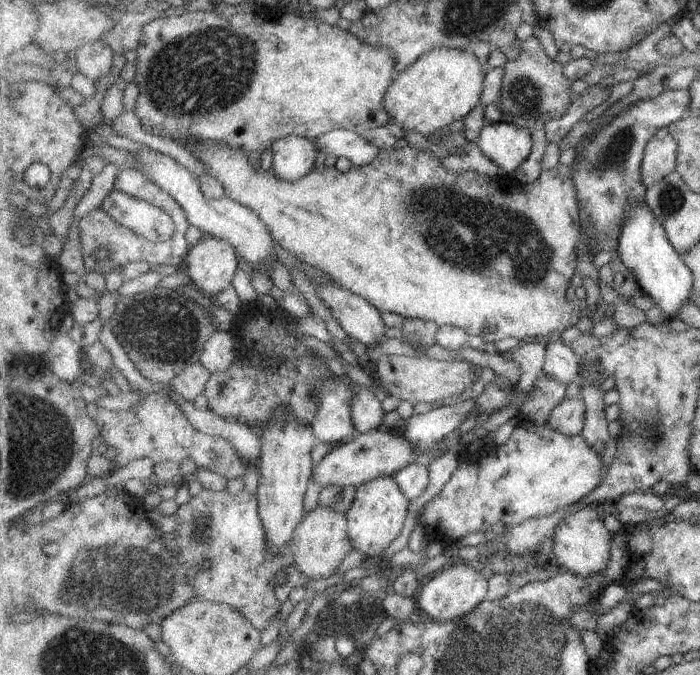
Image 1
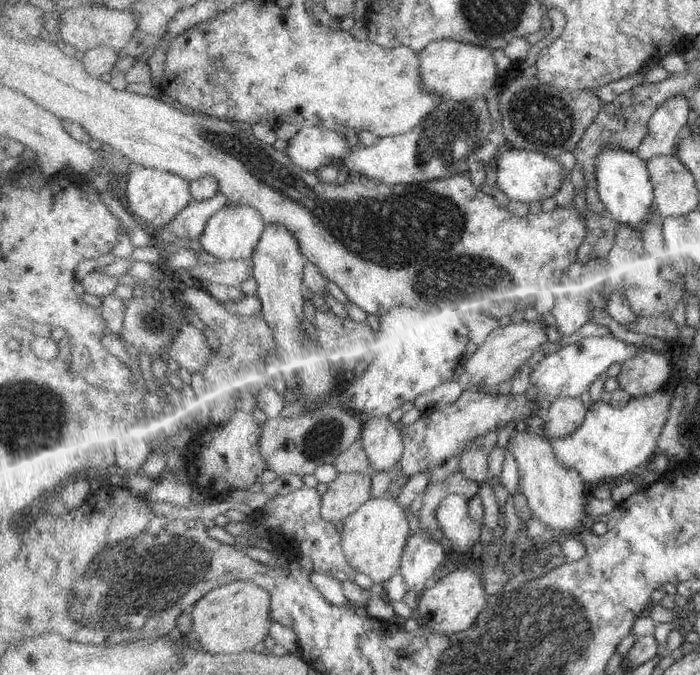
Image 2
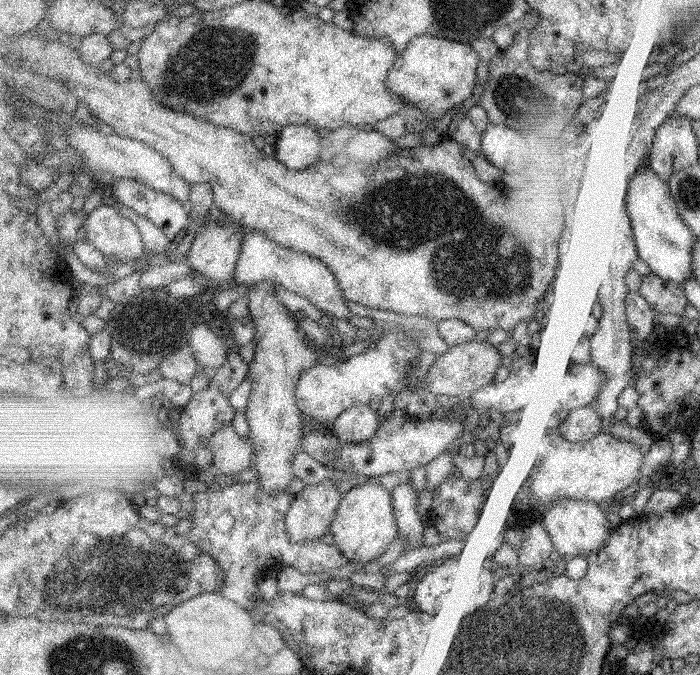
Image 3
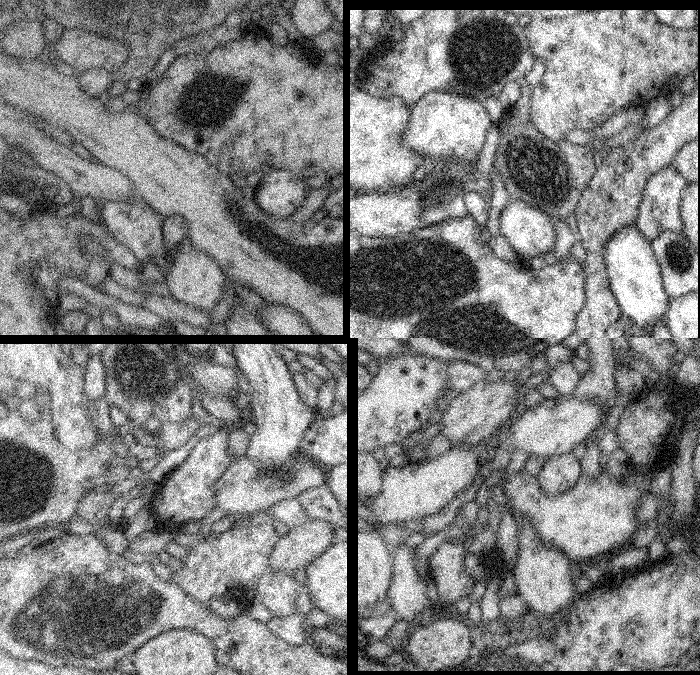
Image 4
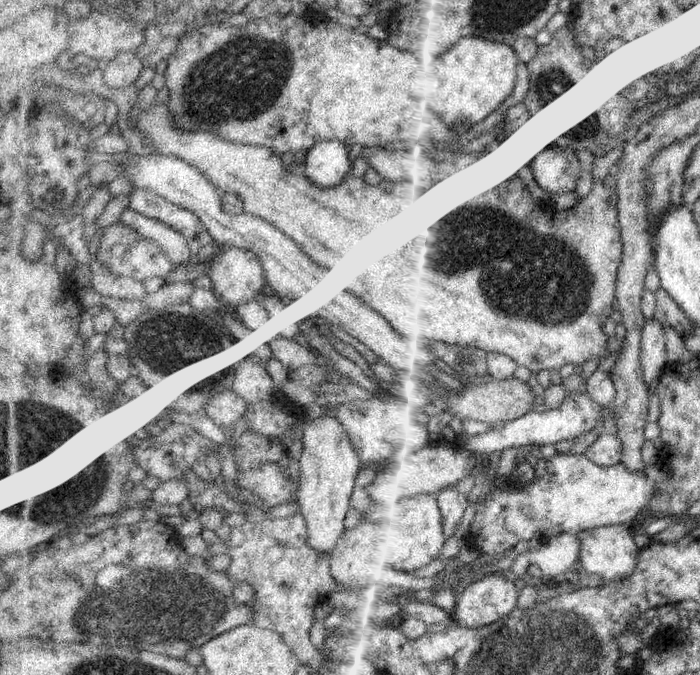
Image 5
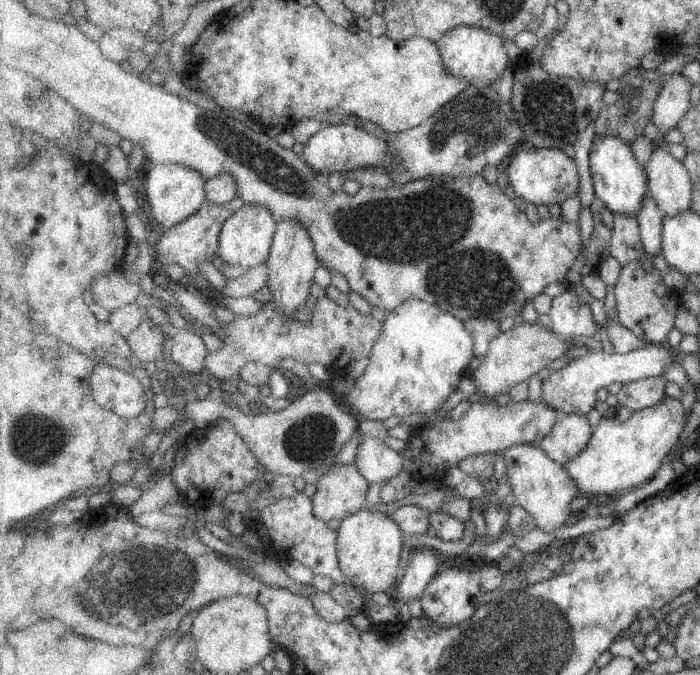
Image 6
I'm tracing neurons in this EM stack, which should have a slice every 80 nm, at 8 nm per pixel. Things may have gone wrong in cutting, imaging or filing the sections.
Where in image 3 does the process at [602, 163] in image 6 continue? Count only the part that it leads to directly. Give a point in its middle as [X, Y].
[667, 243]

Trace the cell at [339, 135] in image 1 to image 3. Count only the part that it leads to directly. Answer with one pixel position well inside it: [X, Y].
[374, 147]

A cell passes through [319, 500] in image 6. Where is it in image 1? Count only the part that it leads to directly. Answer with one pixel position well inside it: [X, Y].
[321, 543]

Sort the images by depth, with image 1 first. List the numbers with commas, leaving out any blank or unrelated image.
1, 5, 3, 4, 2, 6

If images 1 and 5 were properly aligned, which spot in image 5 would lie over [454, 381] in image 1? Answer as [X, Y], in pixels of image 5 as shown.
[495, 406]

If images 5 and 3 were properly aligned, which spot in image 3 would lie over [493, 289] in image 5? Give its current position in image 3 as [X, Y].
[443, 258]

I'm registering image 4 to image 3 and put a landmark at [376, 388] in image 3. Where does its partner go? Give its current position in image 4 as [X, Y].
[378, 430]

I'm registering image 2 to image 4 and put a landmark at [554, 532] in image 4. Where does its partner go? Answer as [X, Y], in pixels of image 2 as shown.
[566, 460]

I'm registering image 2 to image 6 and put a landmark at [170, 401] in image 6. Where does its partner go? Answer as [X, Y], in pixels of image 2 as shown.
[166, 396]

